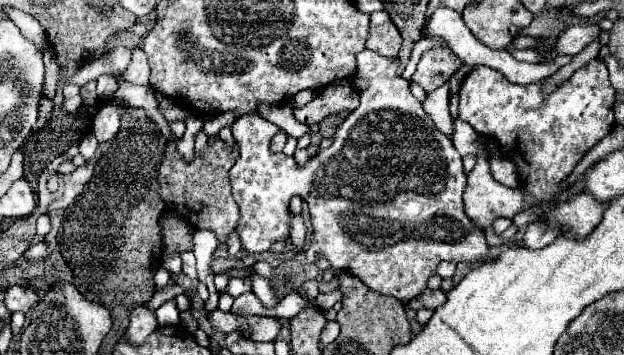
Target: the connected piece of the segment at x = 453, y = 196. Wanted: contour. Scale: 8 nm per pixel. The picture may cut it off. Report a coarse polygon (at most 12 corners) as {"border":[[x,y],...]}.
{"border":[[398,69],[298,167],[232,123],[246,251],[310,205],[334,269],[402,303],[442,261],[488,261],[462,155]]}

